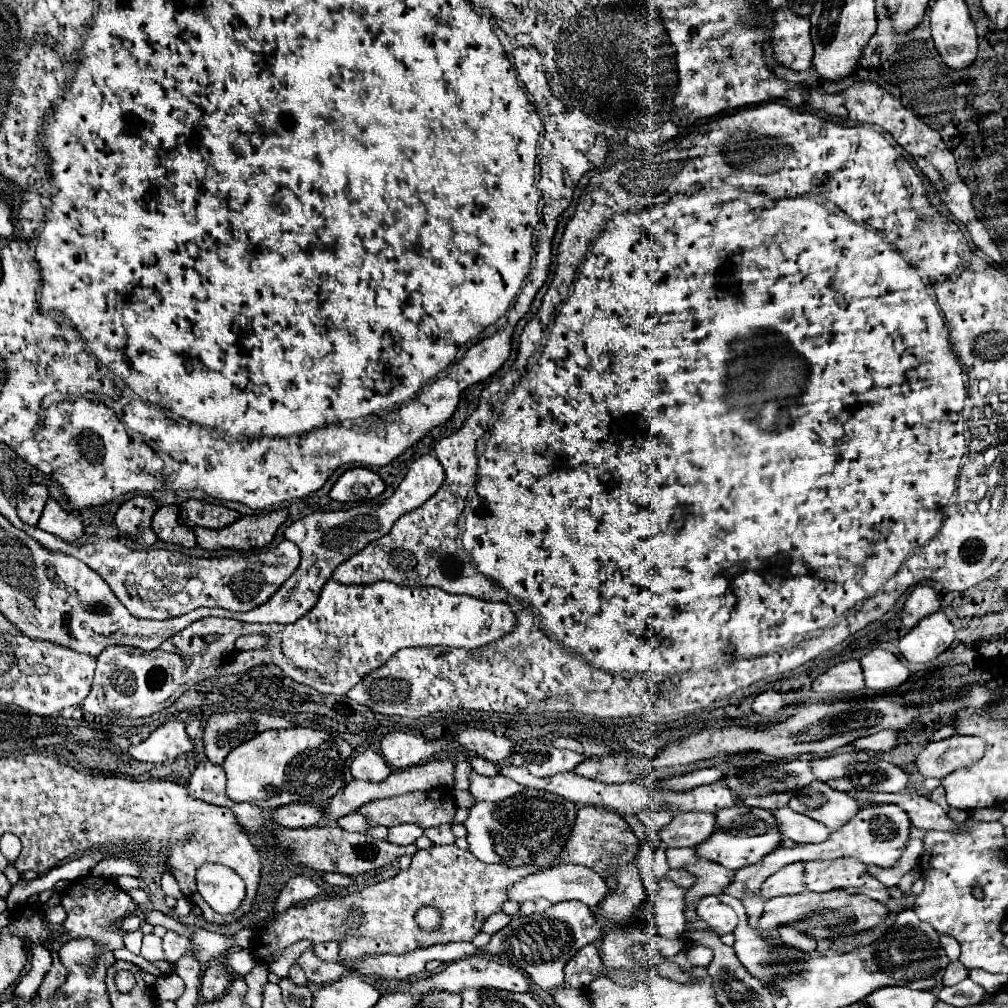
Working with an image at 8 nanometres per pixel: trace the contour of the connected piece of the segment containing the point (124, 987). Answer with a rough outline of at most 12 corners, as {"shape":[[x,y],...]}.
{"shape":[[120,970],[116,976],[116,988],[130,992],[136,978],[130,970]]}

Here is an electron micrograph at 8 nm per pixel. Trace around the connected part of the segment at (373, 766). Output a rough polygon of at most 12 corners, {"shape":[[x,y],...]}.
{"shape":[[366,748],[350,766],[356,780],[380,782],[390,774],[384,758]]}

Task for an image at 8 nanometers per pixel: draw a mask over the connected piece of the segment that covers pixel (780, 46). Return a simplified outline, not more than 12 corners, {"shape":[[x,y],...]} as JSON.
{"shape":[[786,4],[770,34],[774,56],[792,70],[812,64],[810,20]]}

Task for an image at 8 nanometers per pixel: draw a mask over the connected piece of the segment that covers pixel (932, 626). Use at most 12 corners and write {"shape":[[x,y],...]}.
{"shape":[[942,610],[922,618],[898,642],[908,662],[930,662],[954,642]]}

